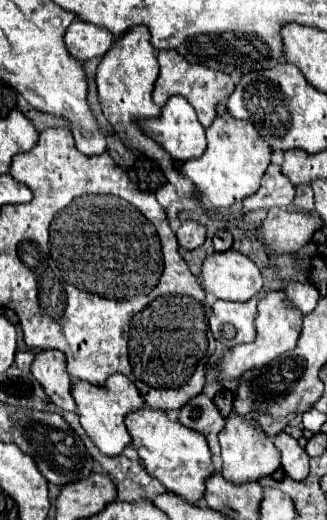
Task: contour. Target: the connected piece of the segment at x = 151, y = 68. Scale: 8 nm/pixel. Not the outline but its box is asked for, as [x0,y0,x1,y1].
[96,25,192,199]

